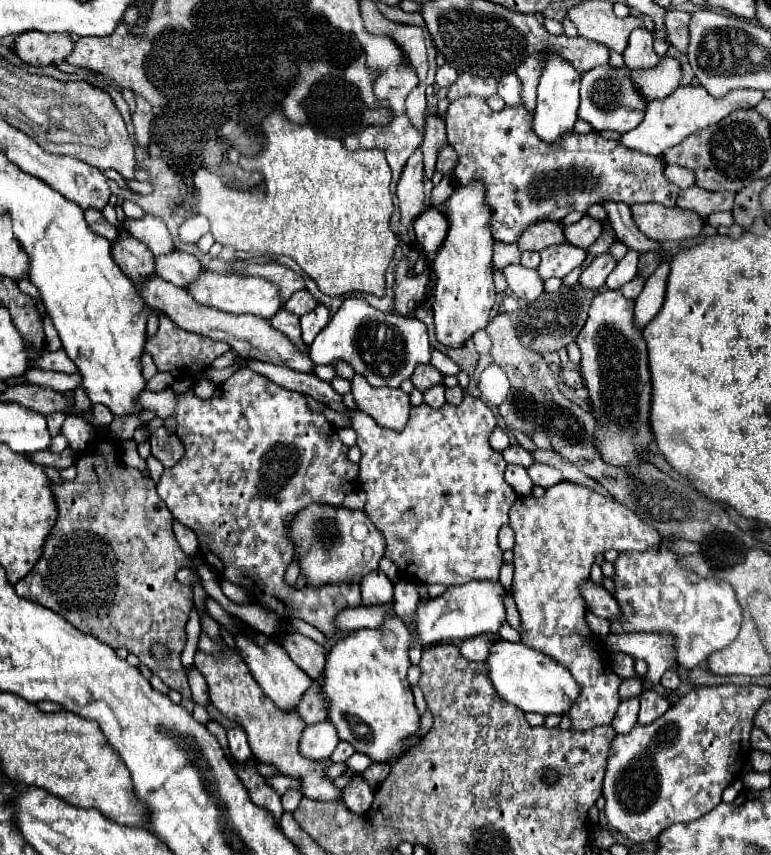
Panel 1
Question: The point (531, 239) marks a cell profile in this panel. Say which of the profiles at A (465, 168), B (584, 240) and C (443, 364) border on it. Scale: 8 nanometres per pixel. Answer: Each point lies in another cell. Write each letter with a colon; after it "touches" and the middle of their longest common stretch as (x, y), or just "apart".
A: touches (536, 223)
B: touches (564, 233)
C: apart

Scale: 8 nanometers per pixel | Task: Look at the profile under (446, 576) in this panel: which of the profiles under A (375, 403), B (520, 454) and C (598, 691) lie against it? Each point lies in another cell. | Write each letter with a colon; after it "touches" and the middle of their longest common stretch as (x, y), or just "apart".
A: touches (384, 427)
B: touches (503, 458)
C: touches (510, 509)

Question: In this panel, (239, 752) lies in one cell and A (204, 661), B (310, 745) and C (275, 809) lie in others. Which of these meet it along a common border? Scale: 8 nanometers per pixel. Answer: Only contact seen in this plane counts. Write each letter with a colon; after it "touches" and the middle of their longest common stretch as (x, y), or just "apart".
A: touches (247, 741)
B: apart
C: touches (243, 764)

